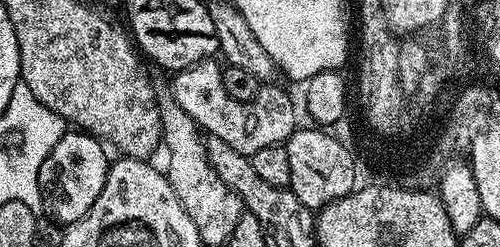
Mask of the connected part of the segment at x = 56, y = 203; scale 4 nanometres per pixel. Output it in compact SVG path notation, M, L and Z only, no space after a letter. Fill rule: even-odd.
M65 132L53 144L53 152L45 156L45 164L39 169L39 191L46 217L70 224L87 215L89 208L93 208L93 200L101 196L101 188L105 188L109 165L106 152L104 143L82 132Z

